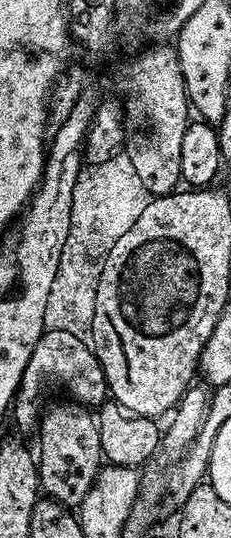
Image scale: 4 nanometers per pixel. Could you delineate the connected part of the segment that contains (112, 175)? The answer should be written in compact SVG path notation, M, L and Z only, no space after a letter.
M125 152L108 162L88 164L82 168L73 187L68 238L61 251L60 266L45 308L45 329L81 333L85 327L93 325L98 272L96 261L105 257L110 248L135 225L152 199L136 166Z

